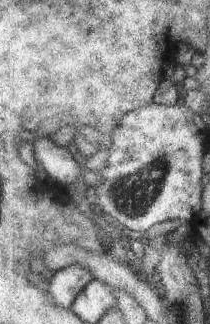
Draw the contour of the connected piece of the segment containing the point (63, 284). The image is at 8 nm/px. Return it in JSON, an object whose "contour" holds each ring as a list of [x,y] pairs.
{"contour":[[[74,265],[56,272],[46,286],[59,305],[73,308],[79,295],[95,278],[95,274],[87,266]]]}

